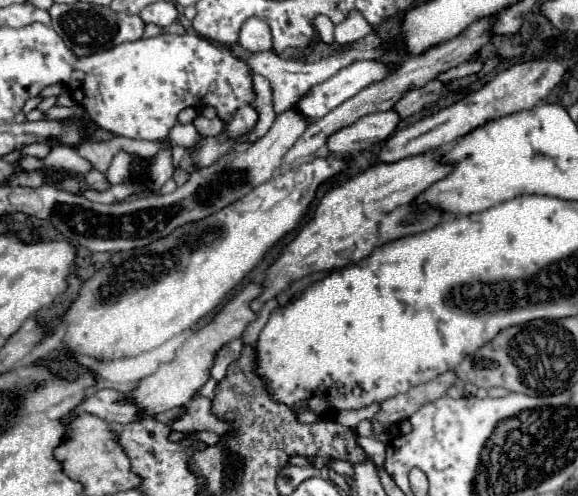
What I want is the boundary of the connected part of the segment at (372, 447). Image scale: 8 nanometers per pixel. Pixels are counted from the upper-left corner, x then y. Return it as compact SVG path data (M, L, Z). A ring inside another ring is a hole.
M358 438L358 442L364 448L364 452L372 456L372 460L374 460L376 466L384 464L384 444L382 442L378 442L374 438Z

